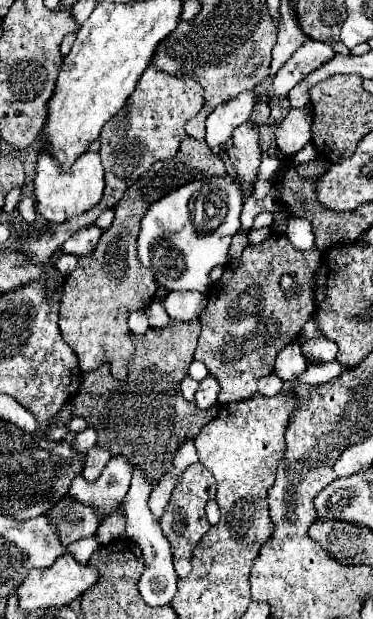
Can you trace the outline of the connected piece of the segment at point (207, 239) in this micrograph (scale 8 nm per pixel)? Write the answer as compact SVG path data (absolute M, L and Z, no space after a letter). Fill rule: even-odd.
M210 178L206 182L190 182L150 206L140 222L138 260L146 266L156 282L168 290L198 290L206 292L210 286L208 272L214 266L228 262L228 246L232 236L240 230L242 192L230 178ZM202 192L202 206L196 206Z

